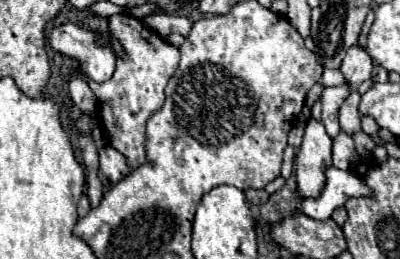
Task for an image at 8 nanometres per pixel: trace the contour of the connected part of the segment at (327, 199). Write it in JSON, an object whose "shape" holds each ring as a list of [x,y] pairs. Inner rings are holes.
{"shape":[[[330,167],[326,171],[326,185],[318,199],[304,199],[302,201],[302,213],[312,219],[328,219],[336,207],[342,207],[352,197],[372,197],[370,187],[364,183],[364,179]]]}

